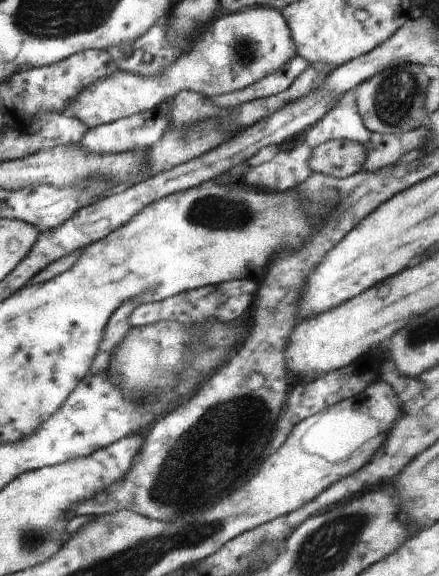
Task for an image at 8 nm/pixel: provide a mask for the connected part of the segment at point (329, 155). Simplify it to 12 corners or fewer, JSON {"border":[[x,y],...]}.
{"border":[[334,139],[312,149],[314,173],[336,178],[360,172],[365,148]]}

